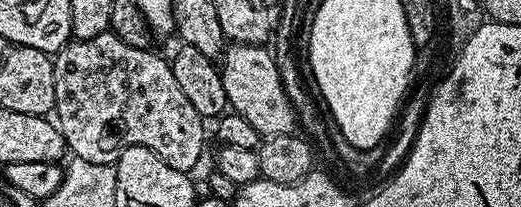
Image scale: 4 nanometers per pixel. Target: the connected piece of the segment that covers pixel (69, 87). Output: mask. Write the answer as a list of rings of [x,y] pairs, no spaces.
[[[112,30],[99,34],[95,38],[87,38],[86,40],[74,39],[68,43],[60,52],[53,56],[53,69],[55,70],[55,123],[61,129],[63,138],[65,139],[66,149],[76,159],[86,160],[87,162],[99,162],[100,164],[116,165],[117,160],[123,154],[123,150],[127,150],[131,146],[143,146],[147,150],[151,150],[155,154],[159,154],[159,158],[163,158],[163,162],[167,162],[167,166],[171,166],[180,172],[192,173],[193,167],[201,160],[201,155],[205,152],[205,124],[206,121],[195,110],[195,106],[191,106],[189,99],[183,95],[183,90],[179,86],[179,82],[175,82],[175,74],[173,73],[172,63],[168,59],[165,60],[161,56],[156,56],[156,51],[147,48],[136,48],[135,46],[127,46],[127,42],[123,42],[123,38],[119,38]]]

